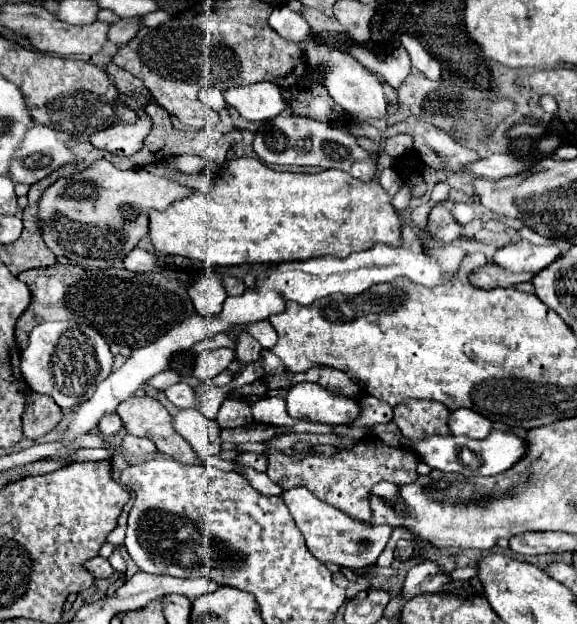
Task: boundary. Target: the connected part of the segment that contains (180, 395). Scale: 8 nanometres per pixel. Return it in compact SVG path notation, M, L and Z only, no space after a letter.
M178 382L178 384L170 386L170 388L166 388L164 394L178 408L198 408L196 406L196 392L184 382Z

